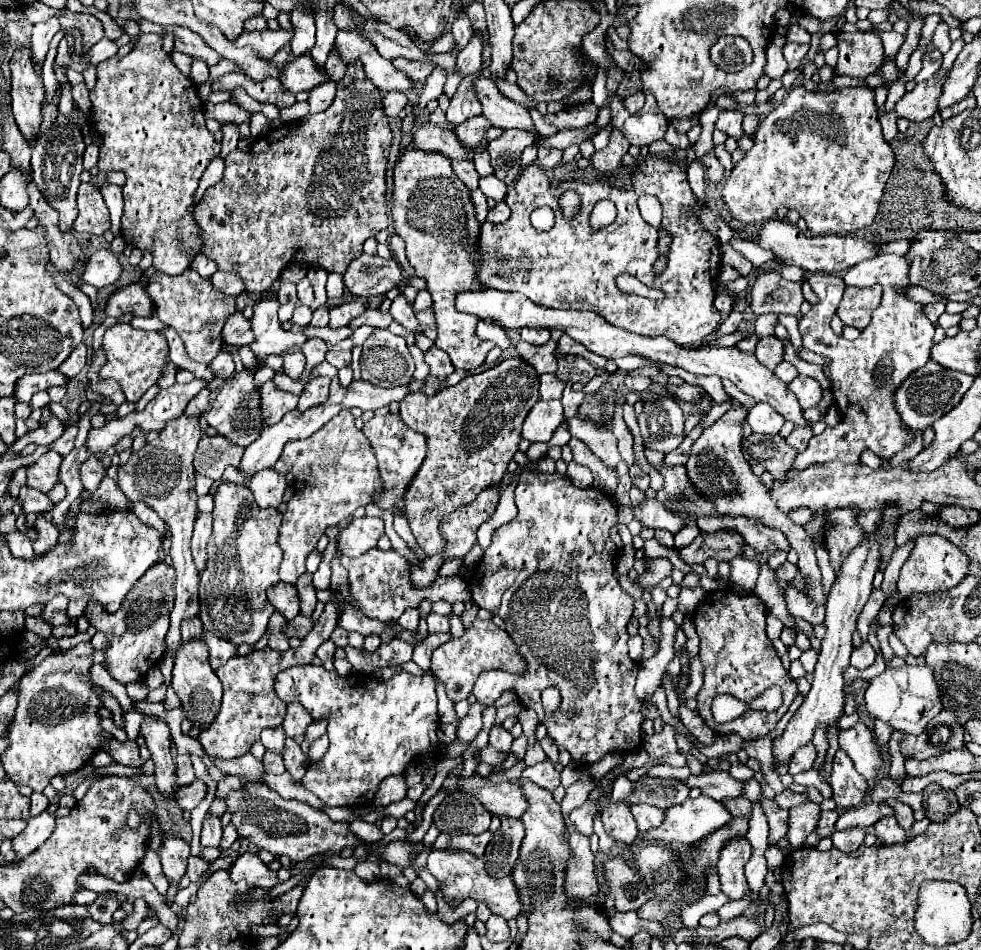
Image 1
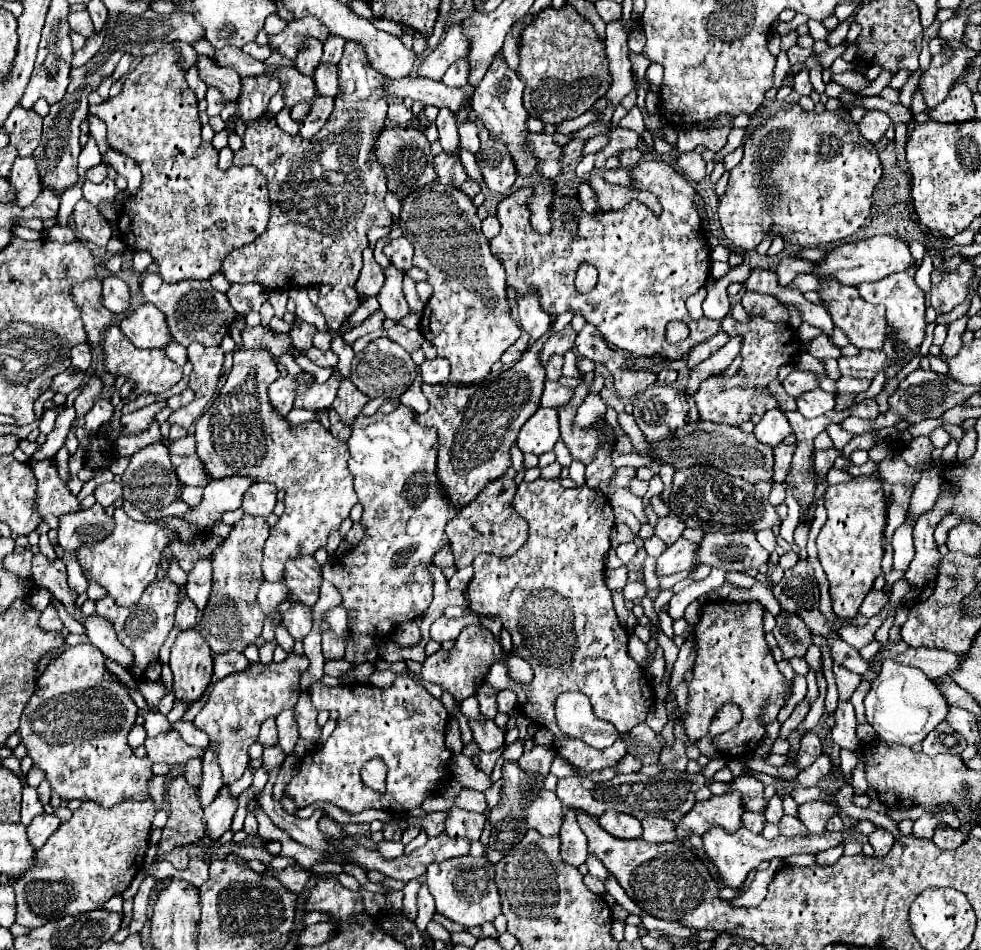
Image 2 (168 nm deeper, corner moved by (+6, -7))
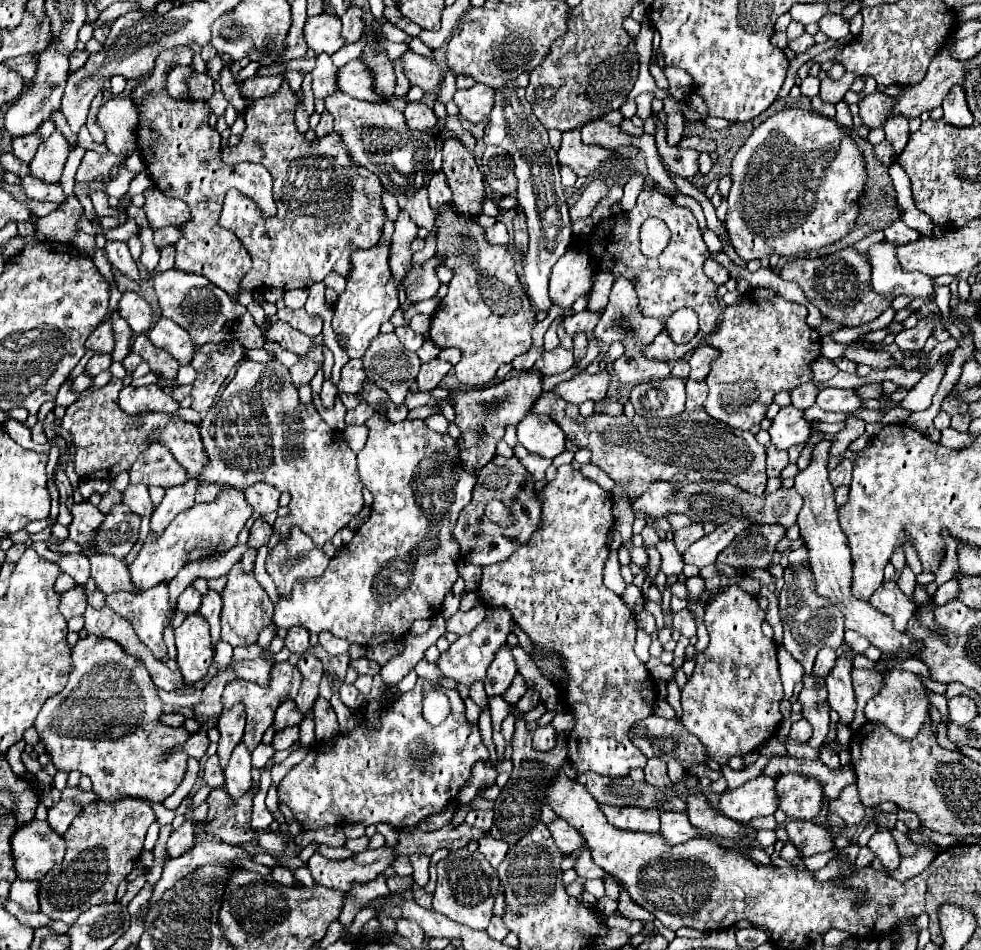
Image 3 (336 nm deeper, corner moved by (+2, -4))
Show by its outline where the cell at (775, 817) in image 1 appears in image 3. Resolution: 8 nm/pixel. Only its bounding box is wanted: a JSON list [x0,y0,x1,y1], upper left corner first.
[784,821,834,857]

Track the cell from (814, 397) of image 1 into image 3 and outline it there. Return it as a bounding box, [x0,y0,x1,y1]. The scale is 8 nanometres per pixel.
[816,389,864,413]

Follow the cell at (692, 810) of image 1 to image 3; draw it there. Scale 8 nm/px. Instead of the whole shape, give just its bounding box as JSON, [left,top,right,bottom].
[718,775,778,823]

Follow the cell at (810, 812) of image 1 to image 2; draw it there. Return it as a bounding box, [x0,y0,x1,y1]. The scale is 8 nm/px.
[798,800,836,834]

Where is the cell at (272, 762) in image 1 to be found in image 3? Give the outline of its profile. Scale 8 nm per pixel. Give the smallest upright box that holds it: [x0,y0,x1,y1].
[272,727,300,751]

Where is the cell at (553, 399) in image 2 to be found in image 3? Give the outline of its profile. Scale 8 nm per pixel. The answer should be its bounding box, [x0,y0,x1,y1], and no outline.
[554,371,610,403]

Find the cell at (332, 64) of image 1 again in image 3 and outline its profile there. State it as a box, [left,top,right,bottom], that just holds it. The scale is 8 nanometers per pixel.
[342,7,364,43]

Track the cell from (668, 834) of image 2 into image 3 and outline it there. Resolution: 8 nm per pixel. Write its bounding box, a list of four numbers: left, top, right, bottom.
[660,813,700,845]

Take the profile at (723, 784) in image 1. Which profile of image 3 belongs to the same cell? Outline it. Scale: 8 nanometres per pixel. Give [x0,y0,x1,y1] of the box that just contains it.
[776,773,824,821]

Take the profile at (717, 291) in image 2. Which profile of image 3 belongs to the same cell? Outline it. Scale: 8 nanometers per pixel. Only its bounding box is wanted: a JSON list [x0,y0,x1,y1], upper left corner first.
[704,259,730,285]

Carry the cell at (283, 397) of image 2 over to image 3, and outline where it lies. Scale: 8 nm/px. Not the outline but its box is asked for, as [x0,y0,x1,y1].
[290,357,322,387]

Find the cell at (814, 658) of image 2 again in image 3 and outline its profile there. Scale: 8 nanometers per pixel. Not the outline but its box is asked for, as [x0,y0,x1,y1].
[814,647,836,679]

